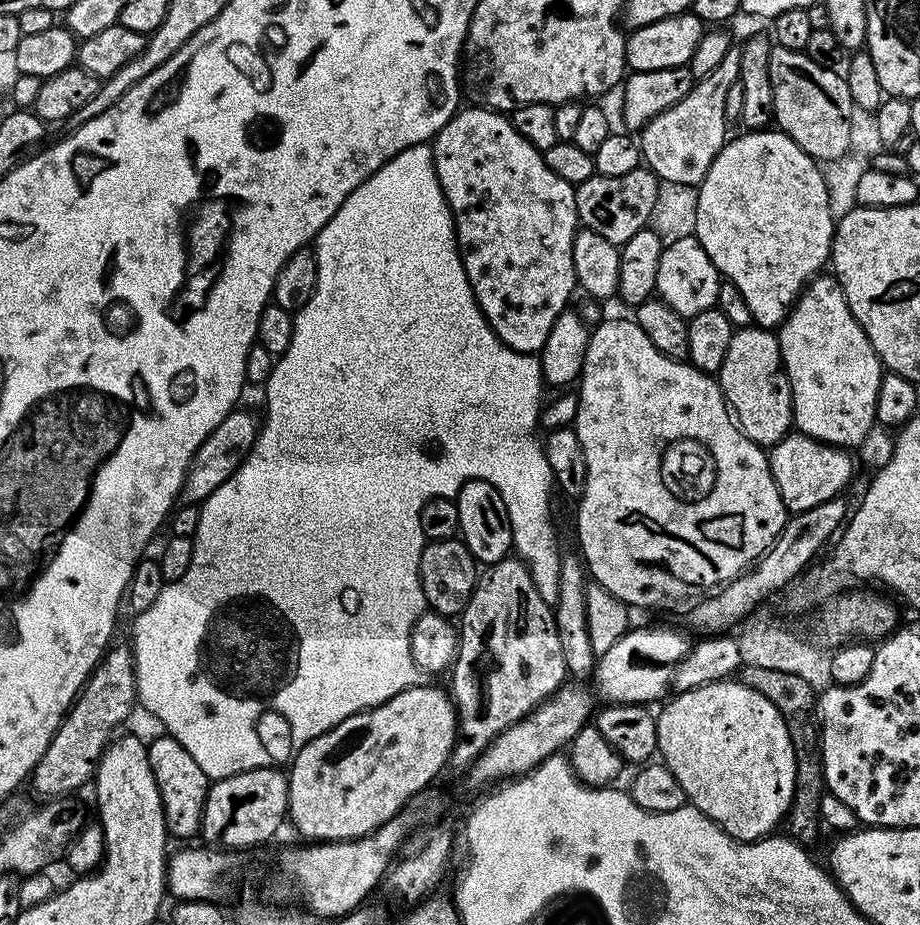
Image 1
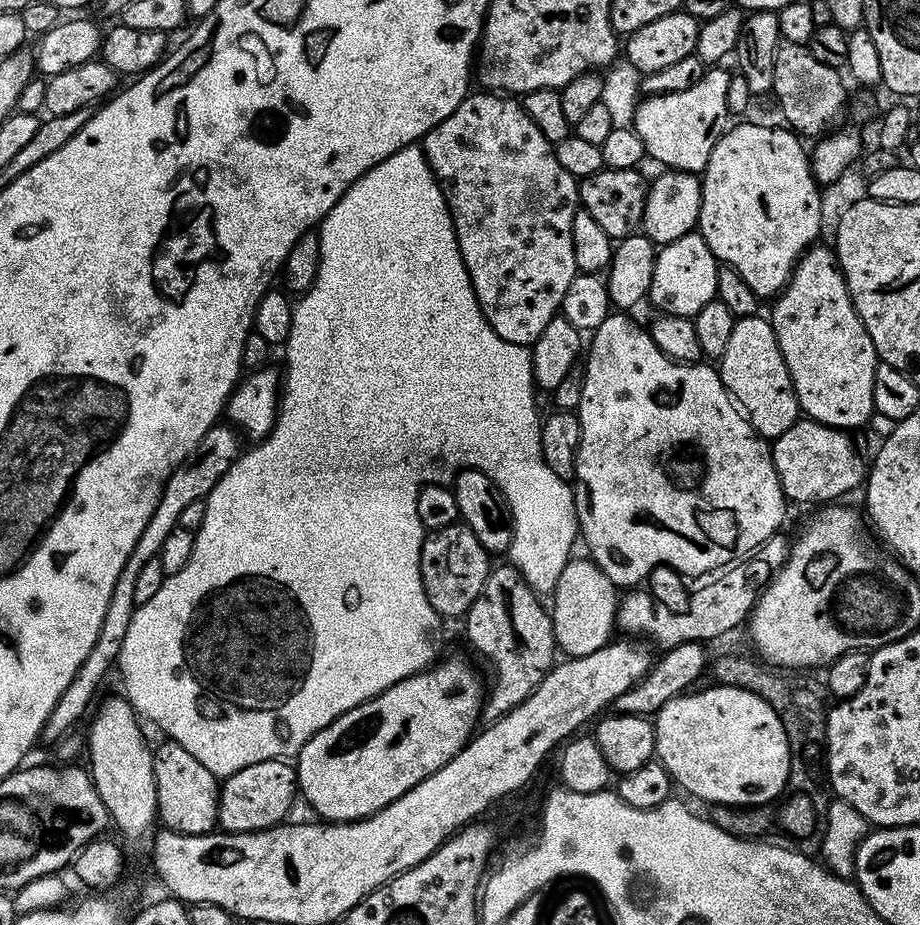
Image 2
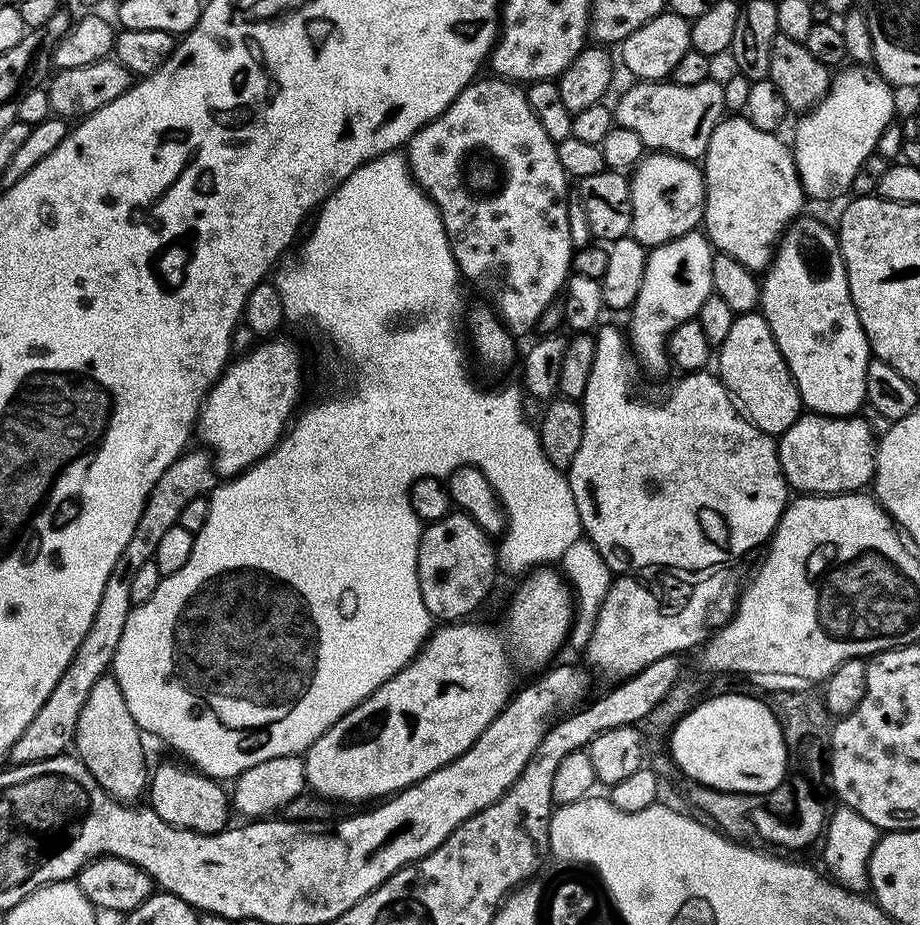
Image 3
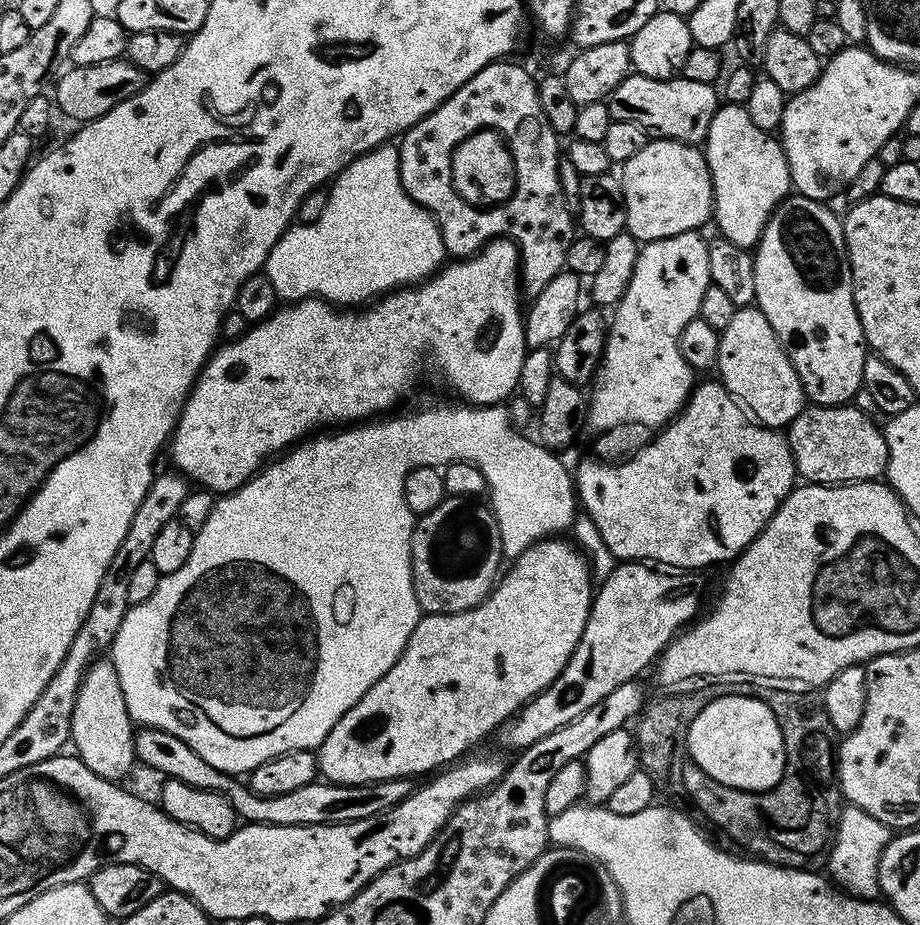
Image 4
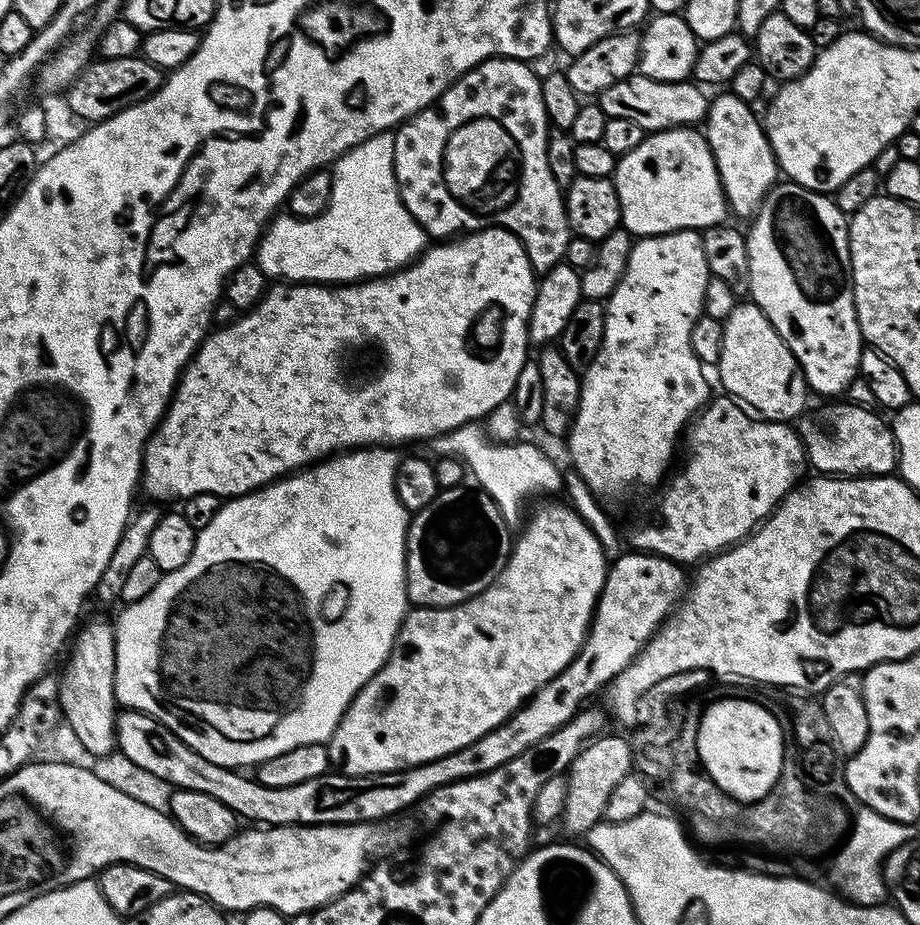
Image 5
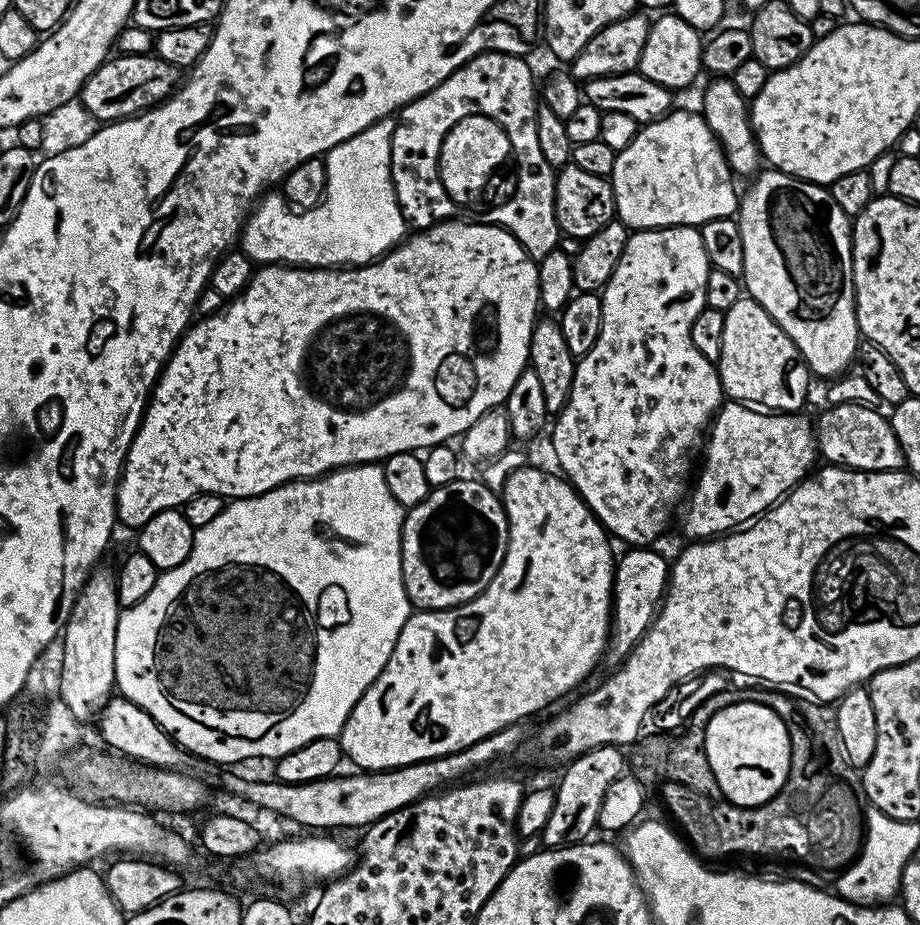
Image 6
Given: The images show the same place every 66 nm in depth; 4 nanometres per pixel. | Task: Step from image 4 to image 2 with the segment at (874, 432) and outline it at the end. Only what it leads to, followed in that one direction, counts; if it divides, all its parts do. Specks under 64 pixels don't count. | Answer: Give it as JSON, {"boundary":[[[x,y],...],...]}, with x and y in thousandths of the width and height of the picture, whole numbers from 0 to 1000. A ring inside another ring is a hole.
{"boundary":[[[871,452],[854,469],[838,477],[839,498],[853,542],[896,547],[912,542],[941,519],[941,497],[935,494],[930,480],[916,463],[903,463],[887,454]]]}

